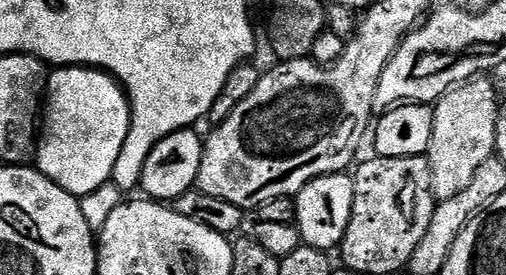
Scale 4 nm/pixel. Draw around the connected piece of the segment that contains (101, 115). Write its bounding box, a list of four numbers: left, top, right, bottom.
[34,67,132,199]

